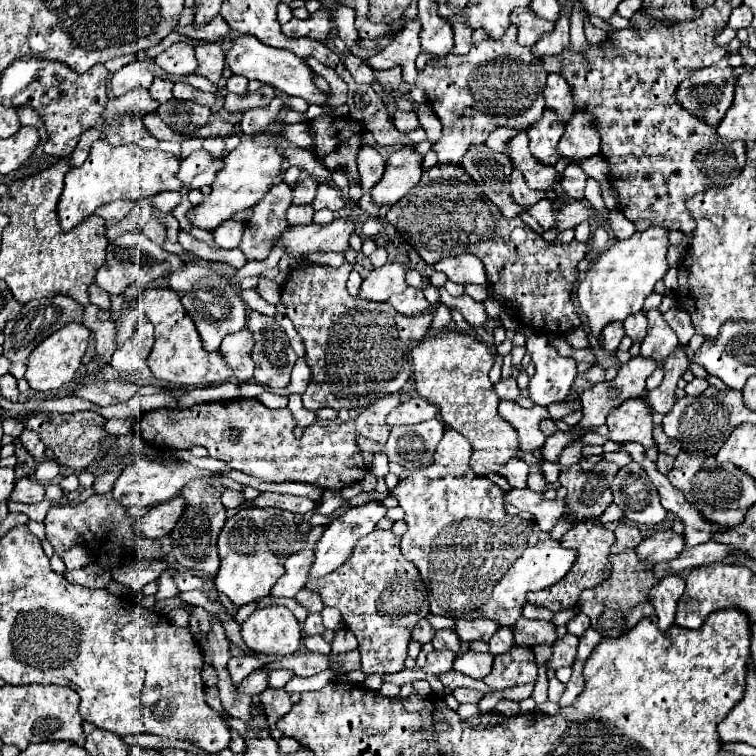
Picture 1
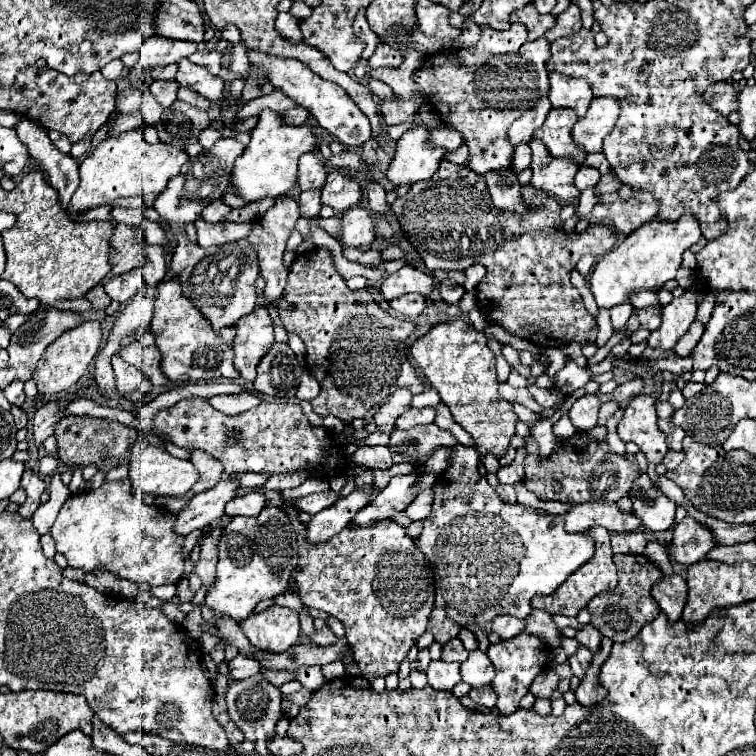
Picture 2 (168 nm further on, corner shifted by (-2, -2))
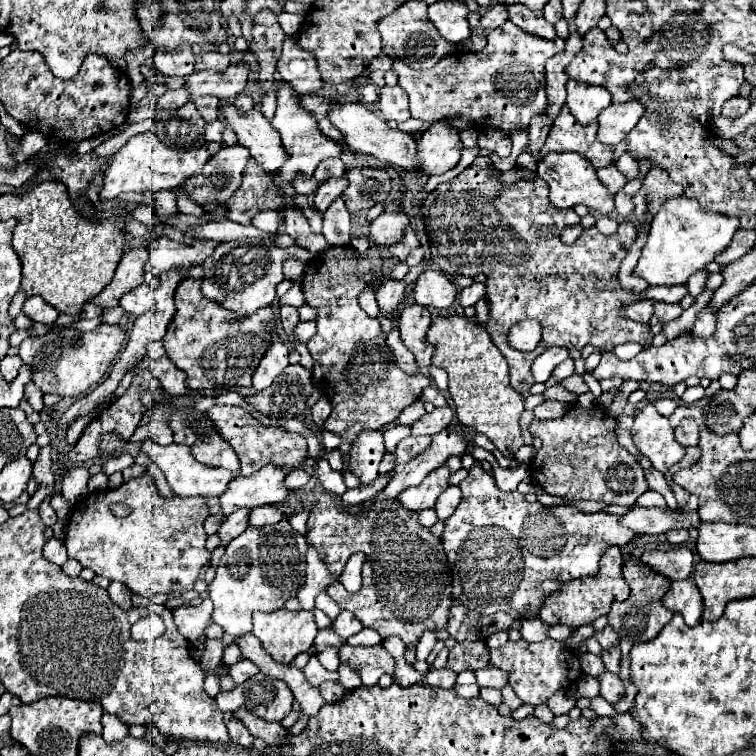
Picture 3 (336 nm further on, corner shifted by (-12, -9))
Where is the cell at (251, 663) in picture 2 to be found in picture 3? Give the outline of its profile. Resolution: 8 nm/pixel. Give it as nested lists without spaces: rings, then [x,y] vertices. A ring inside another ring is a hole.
[[[240,659],[236,665],[232,665],[232,667],[228,669],[228,673],[230,673],[232,679],[240,685],[240,683],[244,683],[246,679],[250,679],[252,675],[256,675],[256,673],[258,673],[258,667],[256,667],[252,661],[248,661],[248,659]]]

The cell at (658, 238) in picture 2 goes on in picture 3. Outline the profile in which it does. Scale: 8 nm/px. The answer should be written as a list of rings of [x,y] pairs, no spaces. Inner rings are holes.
[[[682,195],[676,199],[666,199],[664,207],[660,207],[650,225],[650,235],[634,275],[646,279],[650,285],[678,285],[686,283],[692,273],[704,269],[730,245],[734,233],[740,229],[740,219],[708,213],[700,207],[700,203],[696,203],[696,199]]]

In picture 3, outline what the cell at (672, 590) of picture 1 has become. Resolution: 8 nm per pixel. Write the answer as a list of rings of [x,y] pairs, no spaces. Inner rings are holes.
[[[692,579],[686,581],[674,581],[668,589],[668,593],[662,599],[664,607],[668,607],[674,613],[682,613],[686,625],[696,625],[702,617],[702,595],[696,587],[696,583],[692,583]]]

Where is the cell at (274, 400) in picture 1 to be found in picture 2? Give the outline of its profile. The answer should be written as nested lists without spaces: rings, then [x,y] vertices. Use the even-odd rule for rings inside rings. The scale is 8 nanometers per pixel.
[[[242,392],[242,394],[220,394],[220,396],[212,396],[208,398],[208,404],[228,416],[236,416],[240,412],[246,412],[258,404],[262,404],[264,400],[254,394],[254,392]]]

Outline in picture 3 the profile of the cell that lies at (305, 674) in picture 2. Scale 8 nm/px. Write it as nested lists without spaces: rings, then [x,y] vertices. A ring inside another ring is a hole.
[[[328,647],[324,651],[318,653],[320,663],[328,669],[328,671],[336,671],[340,665],[340,657],[338,657],[338,647]]]

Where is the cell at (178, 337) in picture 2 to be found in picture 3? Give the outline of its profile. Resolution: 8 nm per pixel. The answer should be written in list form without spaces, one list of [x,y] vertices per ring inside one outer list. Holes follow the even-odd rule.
[[[190,277],[176,289],[176,315],[162,339],[166,355],[188,375],[188,387],[194,391],[252,387],[252,373],[264,357],[264,351],[272,345],[272,335],[276,333],[272,305],[262,307],[254,315],[232,315],[218,303],[204,299],[200,283],[200,279]]]

